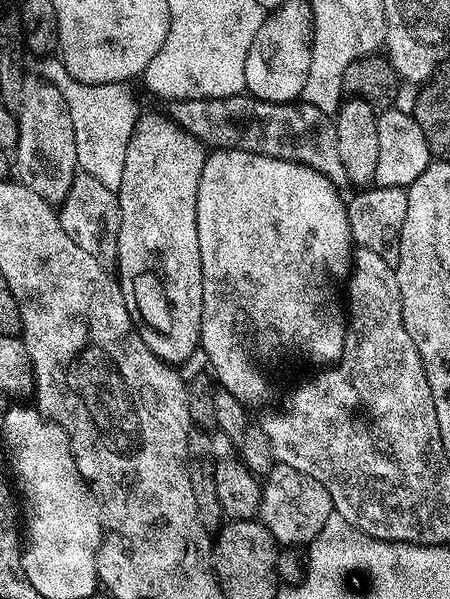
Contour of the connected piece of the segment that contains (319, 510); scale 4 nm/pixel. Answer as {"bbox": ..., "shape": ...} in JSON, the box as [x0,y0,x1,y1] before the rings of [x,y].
{"bbox":[259,465,333,548],"shape":[[[273,465],[262,482],[259,521],[284,548],[300,548],[313,542],[333,514],[332,498],[321,482],[289,466]]]}

